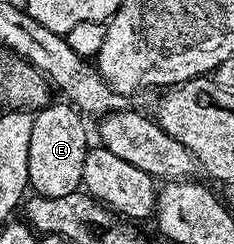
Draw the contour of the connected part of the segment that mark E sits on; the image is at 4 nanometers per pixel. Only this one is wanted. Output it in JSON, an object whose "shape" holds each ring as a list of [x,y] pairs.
{"shape":[[[49,102],[39,109],[32,117],[30,130],[28,182],[35,195],[46,198],[62,198],[65,194],[81,191],[84,183],[82,166],[90,147],[88,128],[80,109],[67,102],[59,103]]]}

